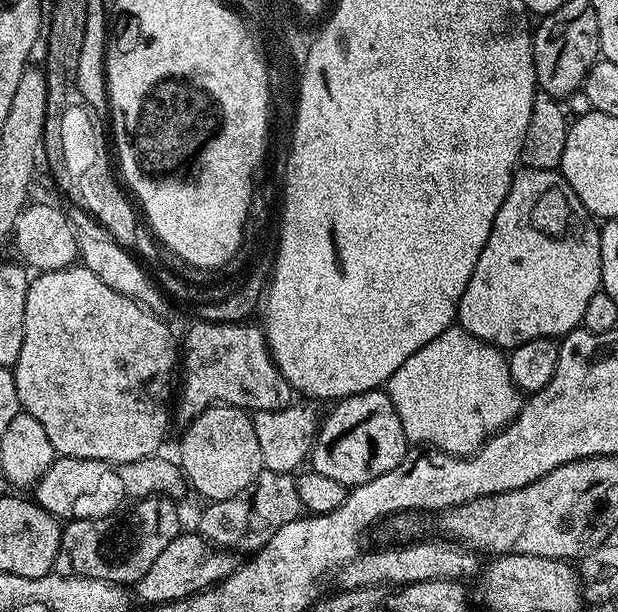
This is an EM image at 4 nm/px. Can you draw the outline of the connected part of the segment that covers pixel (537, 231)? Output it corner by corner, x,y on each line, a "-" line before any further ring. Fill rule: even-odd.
524,167
517,170
516,176
512,178
510,193
506,193
506,201
502,201
502,209
498,209
498,217
494,217
490,237
482,249
482,257
478,257
478,265
474,265
474,273
470,277
467,289
462,293
458,323
474,337
478,337
484,343
489,343
491,347
501,349
511,349
535,339
563,337
577,330
583,324
586,304
589,303
590,297
594,297
596,291
601,290
601,277
602,249
600,248
600,227
597,220
585,209
582,201
578,201
578,193
574,193
574,189
570,189
570,185
565,181
559,170
547,171
546,169

